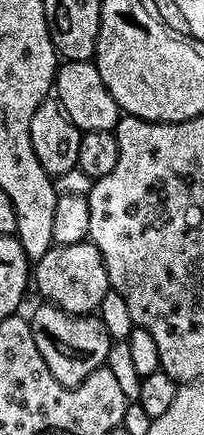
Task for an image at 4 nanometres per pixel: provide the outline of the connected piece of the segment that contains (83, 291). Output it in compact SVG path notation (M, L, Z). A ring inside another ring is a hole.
M88 240L75 244L56 244L35 262L35 286L46 303L66 310L68 314L91 314L100 311L103 296L111 289L107 268L99 248Z

